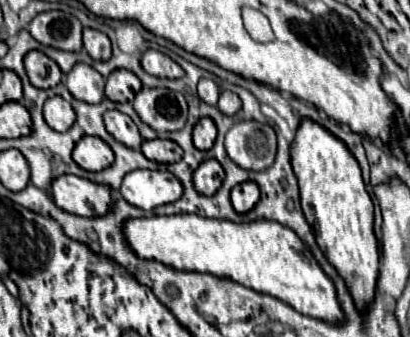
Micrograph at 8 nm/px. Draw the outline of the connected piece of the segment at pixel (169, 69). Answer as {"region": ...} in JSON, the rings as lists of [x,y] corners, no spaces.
{"region":[[[147,50],[141,58],[141,66],[145,72],[149,72],[151,76],[157,76],[157,78],[181,78],[185,72],[183,68],[173,62],[169,56],[157,52],[157,50]]]}

